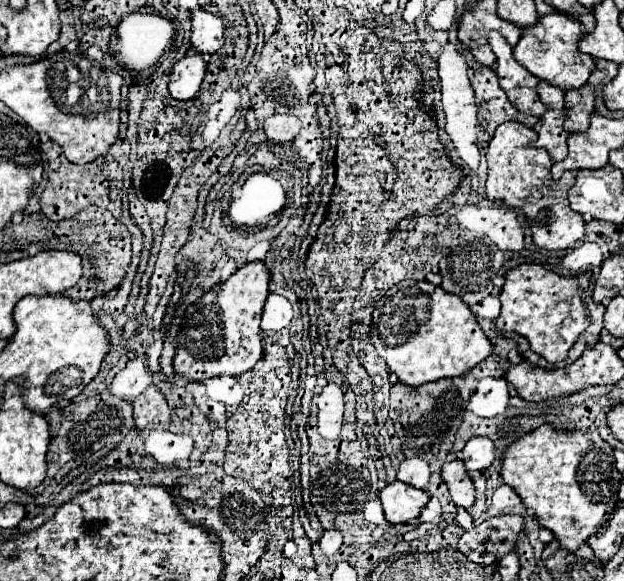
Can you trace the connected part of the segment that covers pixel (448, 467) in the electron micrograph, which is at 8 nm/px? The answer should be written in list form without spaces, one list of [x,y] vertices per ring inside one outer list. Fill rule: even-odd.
[[[450,460],[442,466],[440,472],[444,484],[448,486],[448,492],[452,496],[452,502],[462,508],[470,508],[474,504],[474,484],[462,464],[462,460]]]

